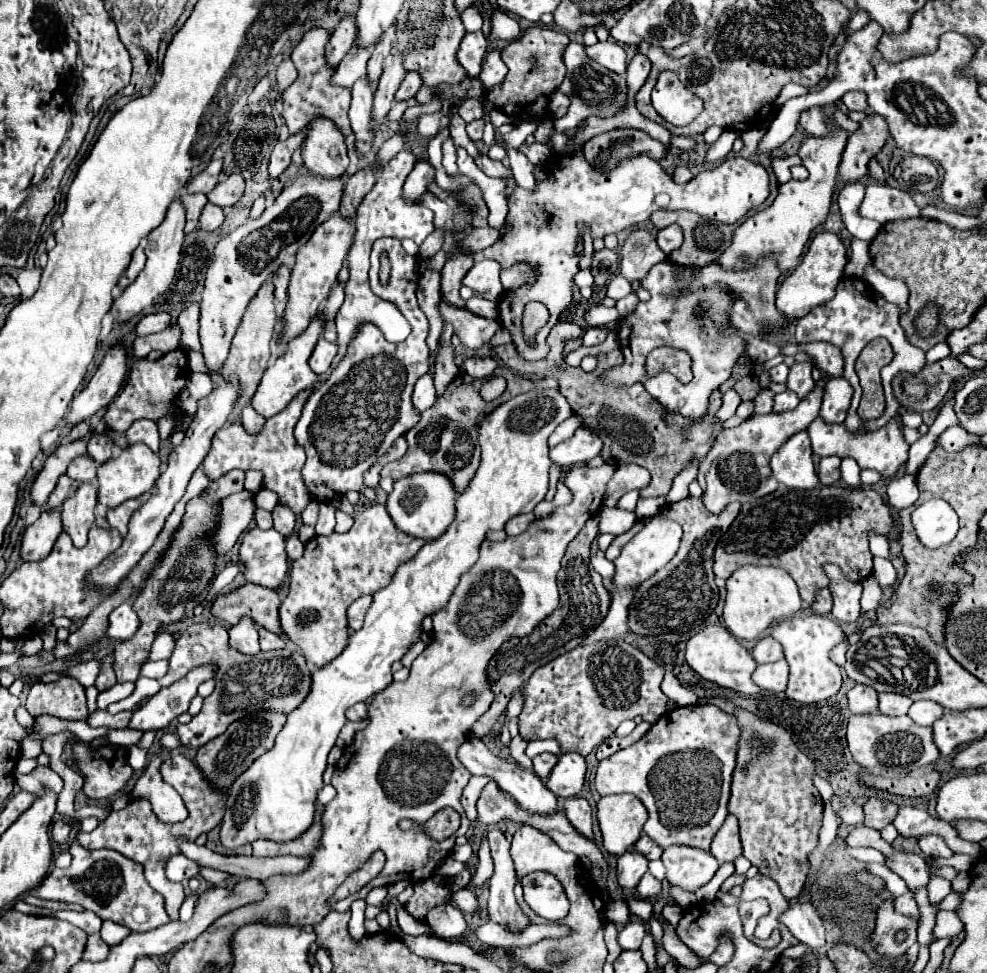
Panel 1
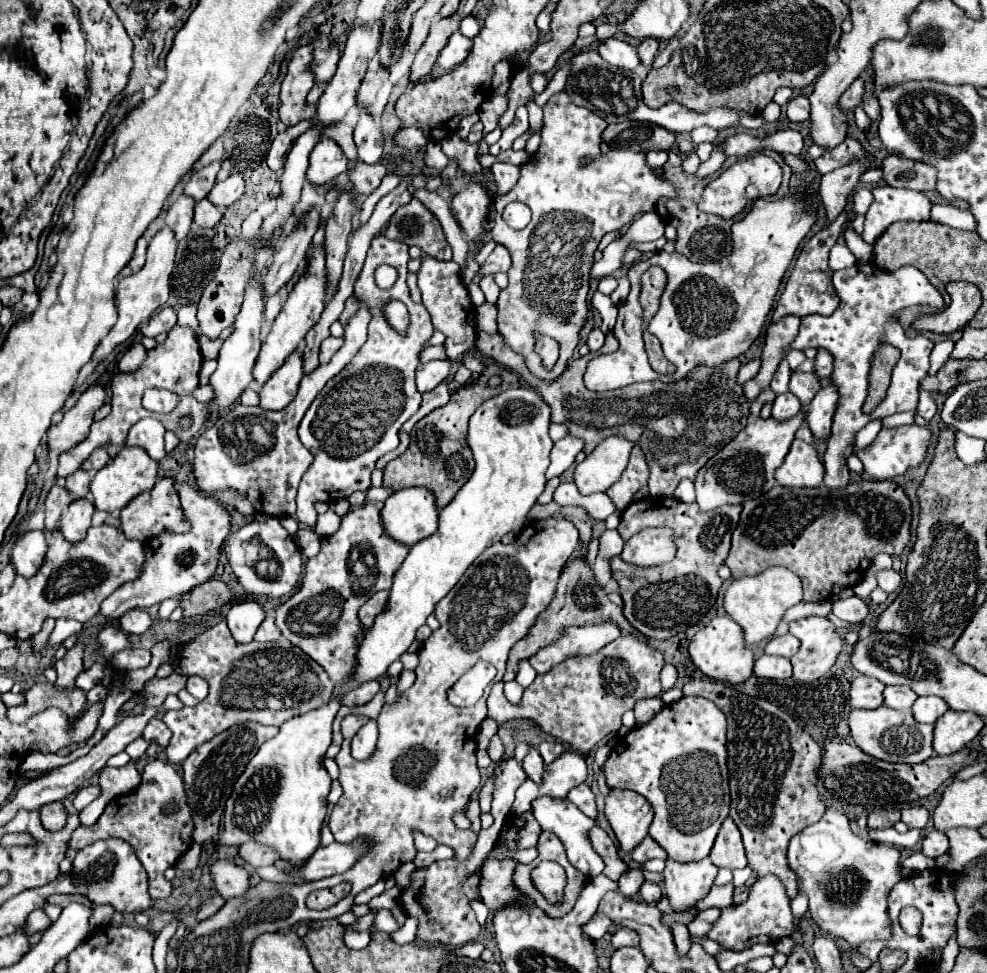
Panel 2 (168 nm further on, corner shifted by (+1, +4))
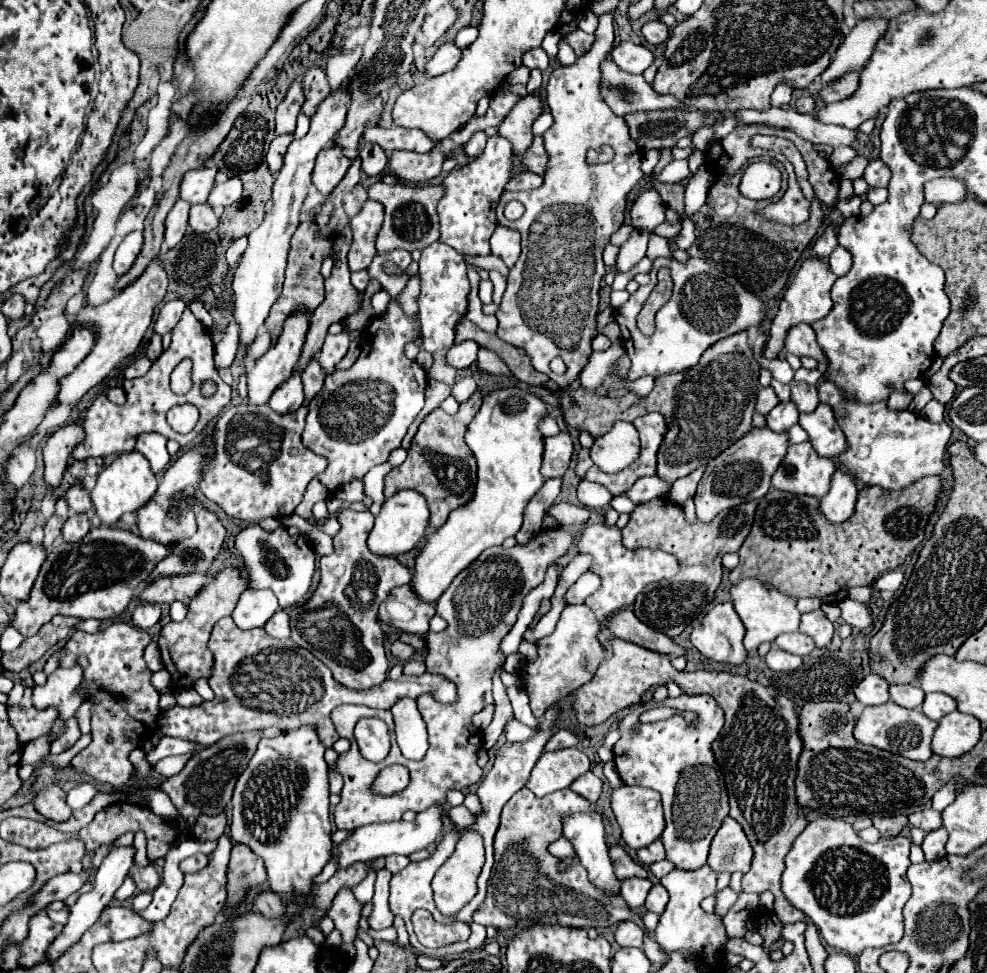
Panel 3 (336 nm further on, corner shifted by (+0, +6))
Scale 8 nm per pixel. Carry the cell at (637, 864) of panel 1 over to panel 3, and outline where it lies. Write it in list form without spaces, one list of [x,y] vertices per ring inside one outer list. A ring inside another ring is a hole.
[[[624,878],[620,882],[620,896],[626,900],[626,904],[632,910],[636,910],[644,904],[650,888],[652,888],[652,882],[648,878]]]

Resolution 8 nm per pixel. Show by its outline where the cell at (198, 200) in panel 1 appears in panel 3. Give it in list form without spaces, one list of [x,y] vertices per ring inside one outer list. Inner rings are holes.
[[[178,200],[174,208],[166,216],[166,232],[164,232],[164,244],[168,248],[174,248],[186,234],[188,228],[188,210],[190,204],[186,200]]]

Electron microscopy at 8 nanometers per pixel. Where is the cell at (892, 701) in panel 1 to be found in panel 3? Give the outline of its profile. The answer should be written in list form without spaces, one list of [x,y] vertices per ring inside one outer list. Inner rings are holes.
[[[892,684],[890,686],[890,698],[898,706],[918,708],[924,700],[924,692],[916,684]]]

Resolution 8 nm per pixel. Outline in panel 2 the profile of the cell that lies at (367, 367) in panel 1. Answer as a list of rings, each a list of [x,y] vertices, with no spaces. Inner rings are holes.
[[[383,234],[373,240],[365,266],[355,282],[355,296],[361,298],[373,314],[369,322],[369,338],[355,354],[355,358],[345,366],[345,370],[341,370],[341,374],[333,376],[325,384],[301,420],[299,438],[315,456],[315,462],[301,480],[295,516],[309,528],[315,528],[317,522],[317,502],[347,498],[353,492],[367,490],[371,486],[371,472],[375,462],[399,446],[401,426],[419,410],[421,394],[415,386],[415,368],[419,364],[419,352],[423,350],[423,344],[433,334],[433,326],[425,306],[415,304],[409,298],[409,288],[405,284],[407,262],[409,254],[405,244],[389,240]],[[379,264],[391,264],[399,272],[395,286],[389,290],[381,290],[375,284],[373,272]],[[391,298],[403,302],[409,310],[409,328],[405,336],[397,334],[389,322],[385,322],[385,316],[381,316],[383,304]],[[353,392],[357,392],[357,396],[371,398],[367,410],[361,410],[353,404]]]

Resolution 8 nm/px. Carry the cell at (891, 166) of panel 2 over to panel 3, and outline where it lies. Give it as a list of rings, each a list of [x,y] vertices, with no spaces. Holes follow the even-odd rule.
[[[874,160],[874,162],[870,162],[866,166],[864,180],[868,182],[868,186],[872,186],[872,188],[886,188],[890,178],[892,178],[892,170],[882,160]]]

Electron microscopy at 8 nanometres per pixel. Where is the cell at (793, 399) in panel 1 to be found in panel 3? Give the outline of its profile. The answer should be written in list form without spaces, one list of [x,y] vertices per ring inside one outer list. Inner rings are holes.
[[[780,402],[776,408],[772,408],[766,416],[768,420],[768,428],[774,432],[782,432],[788,430],[790,426],[794,426],[798,422],[798,408],[796,404],[790,402]]]

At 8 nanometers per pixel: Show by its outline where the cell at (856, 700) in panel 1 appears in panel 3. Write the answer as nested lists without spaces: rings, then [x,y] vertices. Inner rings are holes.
[[[868,674],[856,688],[854,694],[856,698],[864,704],[864,706],[878,706],[878,704],[886,704],[890,702],[888,696],[888,682],[878,676],[878,674]]]

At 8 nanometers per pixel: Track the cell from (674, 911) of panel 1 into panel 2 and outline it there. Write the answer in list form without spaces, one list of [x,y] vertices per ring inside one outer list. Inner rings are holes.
[[[673,924],[671,930],[673,930],[673,940],[675,940],[677,954],[679,954],[679,956],[685,956],[685,954],[689,952],[689,948],[693,946],[691,934],[689,934],[687,926],[685,926],[685,924]]]

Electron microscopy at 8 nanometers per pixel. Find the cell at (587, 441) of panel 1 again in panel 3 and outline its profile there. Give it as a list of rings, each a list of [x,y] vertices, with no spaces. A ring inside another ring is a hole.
[[[564,430],[558,436],[544,438],[544,462],[542,462],[542,474],[544,478],[560,478],[568,470],[572,462],[574,442],[570,434]]]

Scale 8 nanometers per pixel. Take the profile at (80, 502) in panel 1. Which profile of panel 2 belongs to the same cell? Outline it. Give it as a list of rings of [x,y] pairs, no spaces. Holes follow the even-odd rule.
[[[87,500],[71,502],[67,512],[61,516],[61,522],[59,522],[65,540],[69,540],[69,542],[83,540],[87,530],[89,530],[89,526],[91,526],[93,512],[95,512],[95,508]]]

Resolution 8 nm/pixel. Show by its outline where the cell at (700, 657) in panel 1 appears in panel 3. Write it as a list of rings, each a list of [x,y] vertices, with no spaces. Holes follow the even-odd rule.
[[[730,602],[716,604],[692,630],[690,642],[704,656],[720,664],[740,666],[746,660],[742,644],[746,628]]]

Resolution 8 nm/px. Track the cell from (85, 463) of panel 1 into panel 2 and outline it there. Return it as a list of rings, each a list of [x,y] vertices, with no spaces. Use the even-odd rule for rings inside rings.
[[[77,470],[65,480],[65,488],[75,496],[75,498],[85,498],[89,494],[89,474],[85,470]]]

